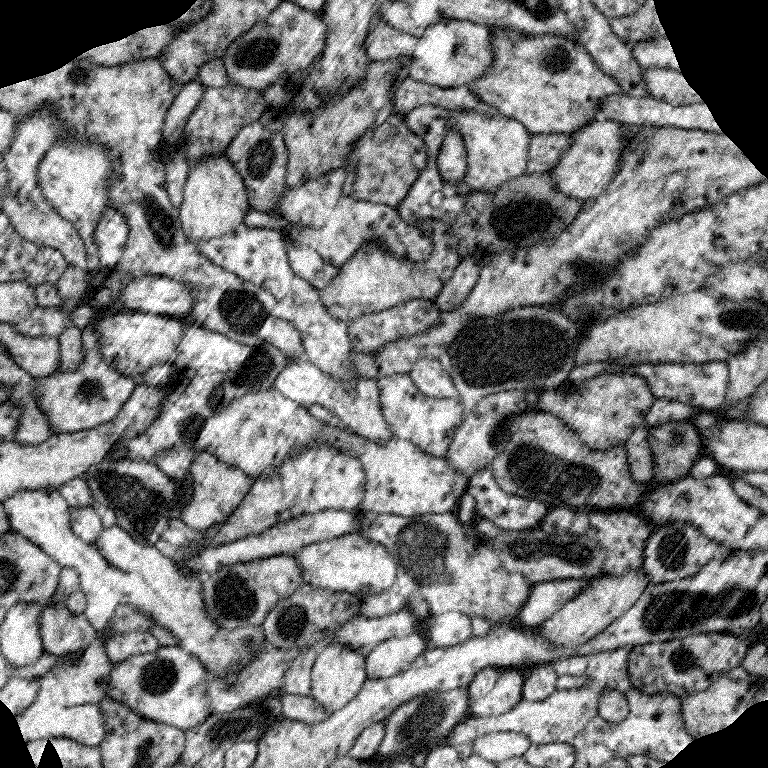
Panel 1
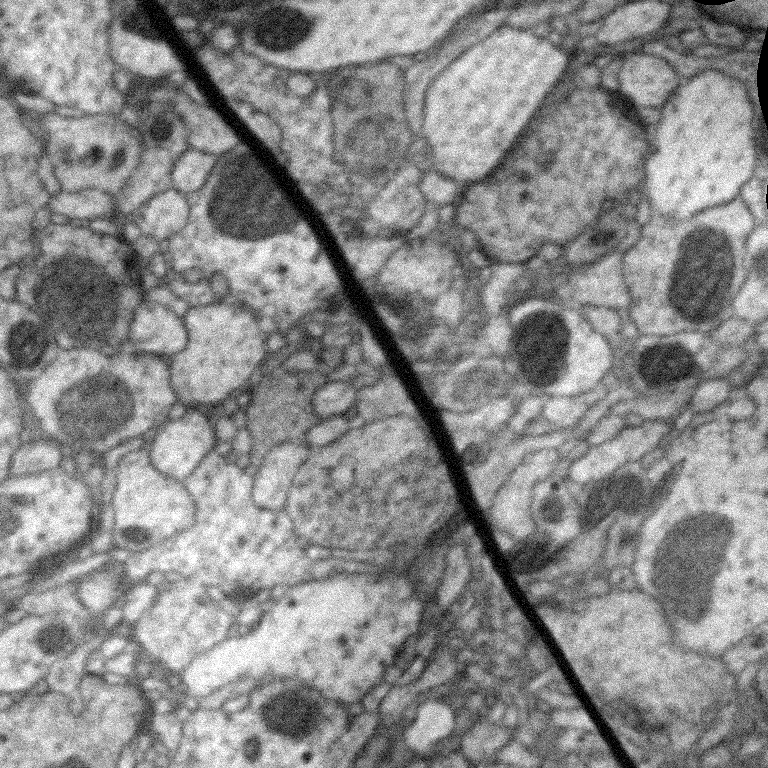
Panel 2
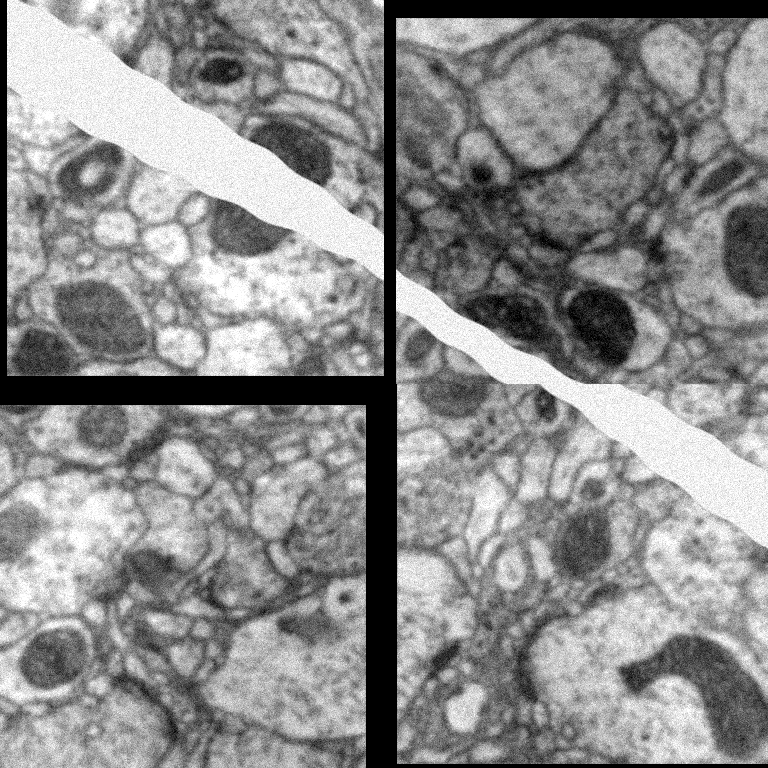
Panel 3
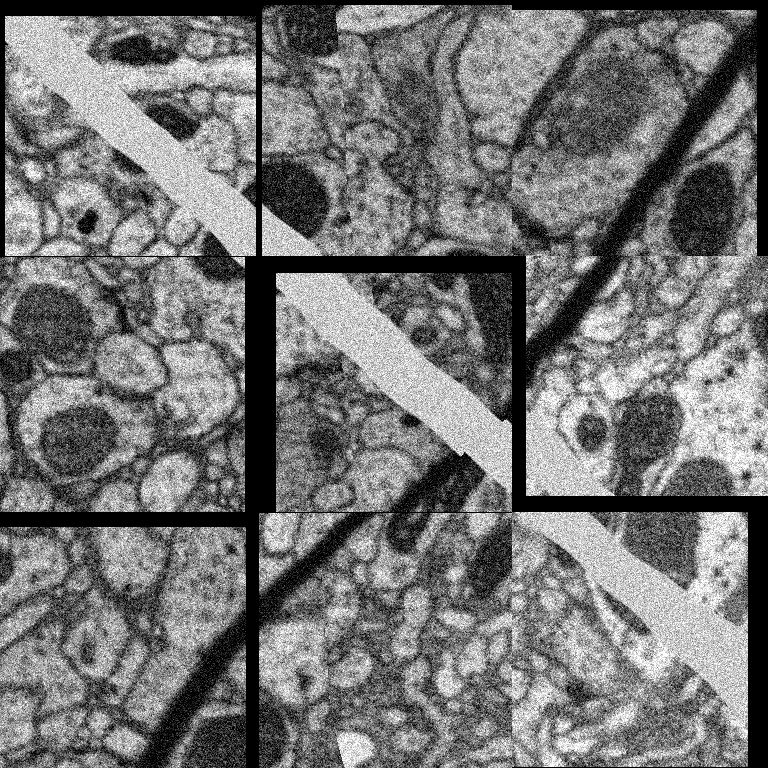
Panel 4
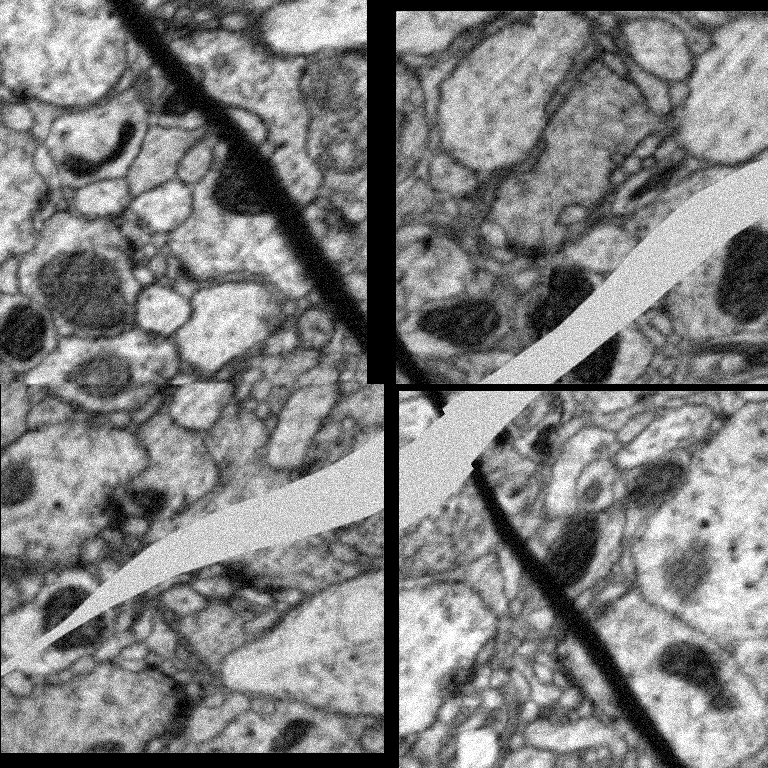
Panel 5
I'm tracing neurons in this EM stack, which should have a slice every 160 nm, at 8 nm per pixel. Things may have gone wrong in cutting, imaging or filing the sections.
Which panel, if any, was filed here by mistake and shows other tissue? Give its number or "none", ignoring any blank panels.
1

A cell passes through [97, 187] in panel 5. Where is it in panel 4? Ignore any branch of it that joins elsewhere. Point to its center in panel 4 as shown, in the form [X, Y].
[58, 248]

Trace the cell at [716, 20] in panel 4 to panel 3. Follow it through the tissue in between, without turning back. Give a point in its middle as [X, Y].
[673, 55]

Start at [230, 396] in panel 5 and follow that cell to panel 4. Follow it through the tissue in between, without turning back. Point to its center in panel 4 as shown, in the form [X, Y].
[173, 478]

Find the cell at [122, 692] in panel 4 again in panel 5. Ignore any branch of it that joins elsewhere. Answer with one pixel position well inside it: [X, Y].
[181, 600]

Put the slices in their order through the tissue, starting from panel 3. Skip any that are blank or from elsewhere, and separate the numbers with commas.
3, 5, 2, 4

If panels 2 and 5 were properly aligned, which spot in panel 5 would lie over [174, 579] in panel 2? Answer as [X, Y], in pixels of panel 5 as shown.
[197, 578]

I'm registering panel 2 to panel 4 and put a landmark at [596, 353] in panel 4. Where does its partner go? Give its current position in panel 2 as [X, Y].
[560, 445]

